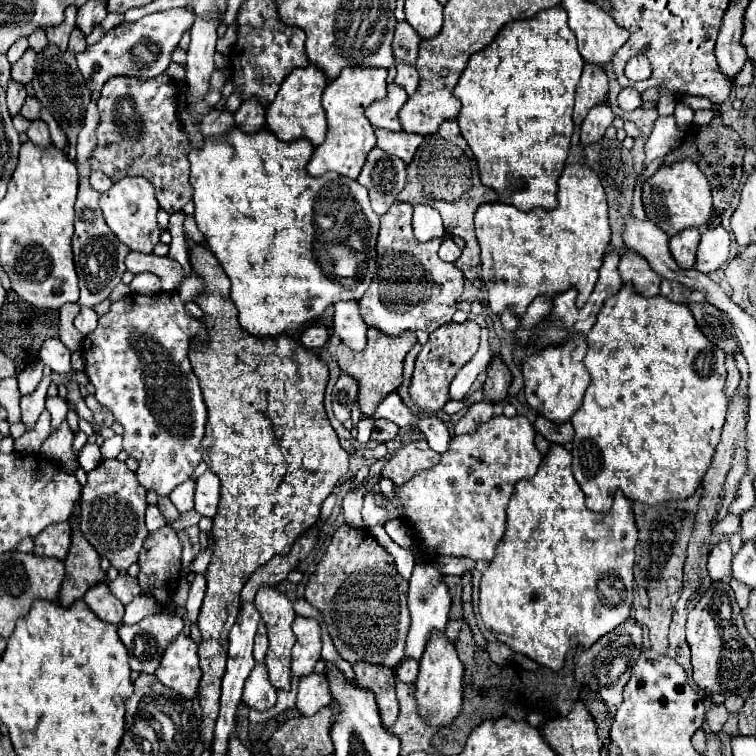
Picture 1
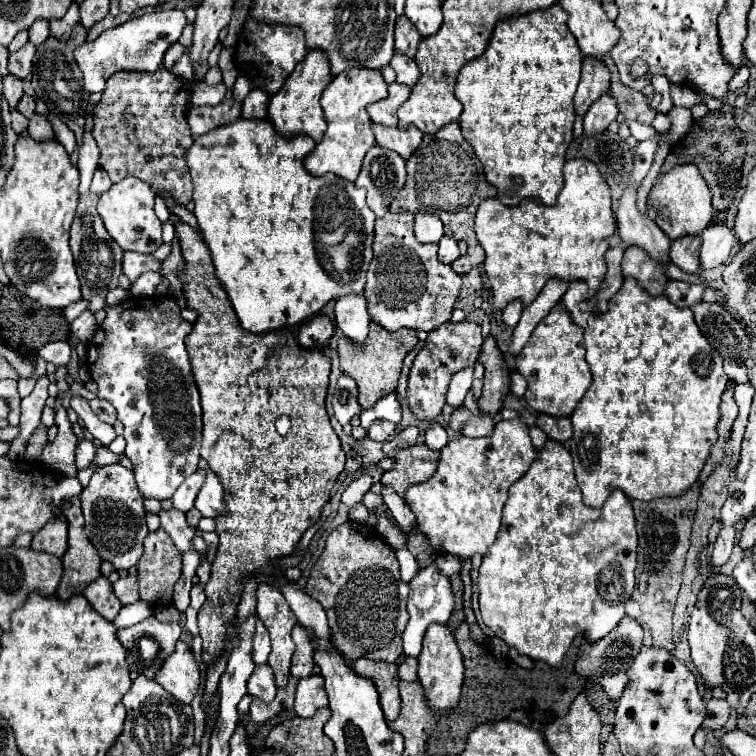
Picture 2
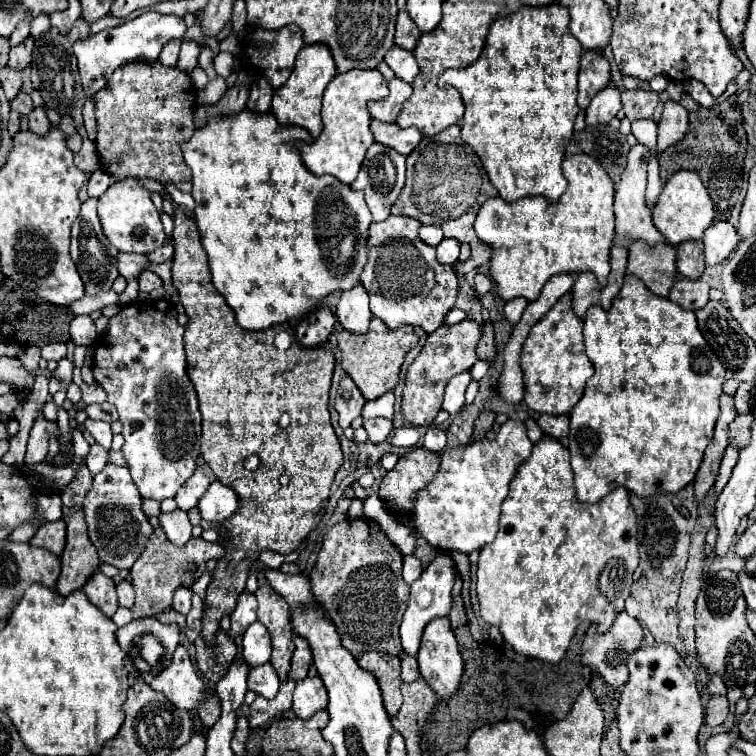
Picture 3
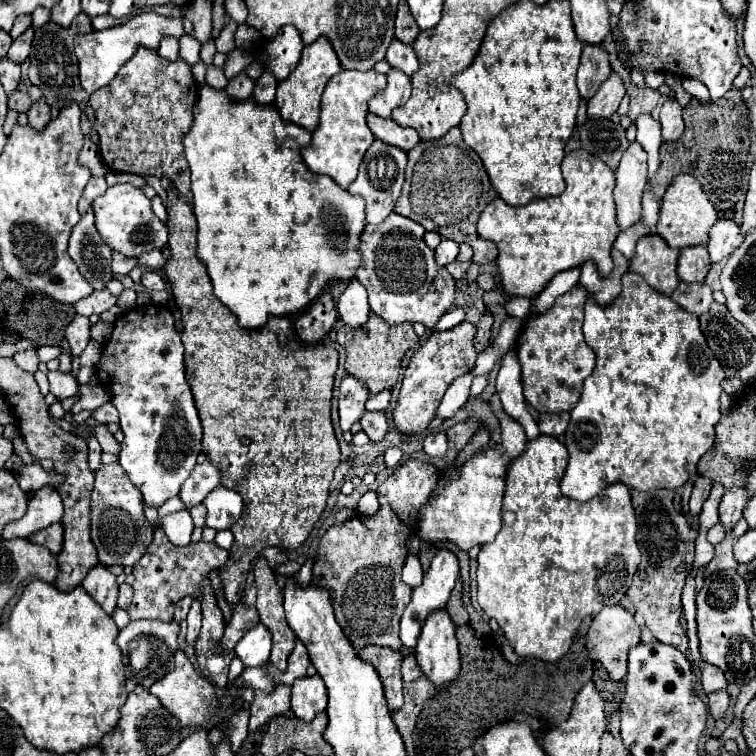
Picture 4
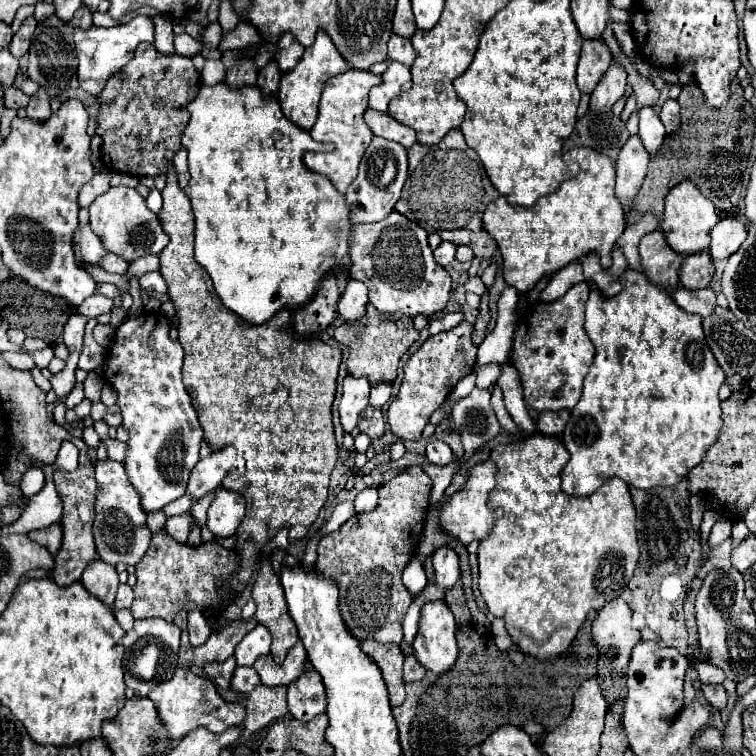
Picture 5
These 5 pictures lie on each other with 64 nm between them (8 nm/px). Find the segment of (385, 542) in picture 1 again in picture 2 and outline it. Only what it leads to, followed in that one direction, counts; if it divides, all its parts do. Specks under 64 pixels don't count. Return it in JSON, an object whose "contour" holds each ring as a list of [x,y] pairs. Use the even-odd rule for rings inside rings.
{"contour":[[[396,550],[396,558],[398,558],[398,562],[400,562],[400,574],[402,574],[402,580],[404,582],[410,582],[414,576],[416,576],[416,572],[418,572],[418,562],[416,562],[416,558],[408,552],[408,550]]]}

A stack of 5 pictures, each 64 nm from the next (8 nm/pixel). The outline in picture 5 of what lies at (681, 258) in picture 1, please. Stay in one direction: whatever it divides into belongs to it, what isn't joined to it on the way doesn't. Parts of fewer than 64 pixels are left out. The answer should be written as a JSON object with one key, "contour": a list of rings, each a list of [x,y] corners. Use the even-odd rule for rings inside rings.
{"contour":[[[700,252],[696,256],[686,256],[680,268],[680,282],[684,288],[700,290],[708,288],[714,278],[714,264],[708,252]]]}

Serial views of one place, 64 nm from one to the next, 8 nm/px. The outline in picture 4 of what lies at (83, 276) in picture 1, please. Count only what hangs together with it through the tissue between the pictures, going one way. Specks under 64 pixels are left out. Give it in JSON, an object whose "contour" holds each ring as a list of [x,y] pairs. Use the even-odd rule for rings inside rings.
{"contour":[[[92,210],[72,228],[68,252],[78,264],[80,272],[88,276],[88,282],[94,290],[102,290],[106,282],[112,280],[112,270],[108,270],[108,260],[112,250],[100,240],[100,234],[94,228]]]}

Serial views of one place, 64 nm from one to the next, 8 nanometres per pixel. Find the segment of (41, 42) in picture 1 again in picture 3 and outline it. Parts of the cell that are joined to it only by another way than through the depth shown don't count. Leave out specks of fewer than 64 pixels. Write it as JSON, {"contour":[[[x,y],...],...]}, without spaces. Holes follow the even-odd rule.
{"contour":[[[38,14],[36,18],[32,18],[32,30],[30,30],[30,34],[32,34],[32,38],[40,38],[44,32],[48,32],[48,28],[50,28],[48,14]]]}

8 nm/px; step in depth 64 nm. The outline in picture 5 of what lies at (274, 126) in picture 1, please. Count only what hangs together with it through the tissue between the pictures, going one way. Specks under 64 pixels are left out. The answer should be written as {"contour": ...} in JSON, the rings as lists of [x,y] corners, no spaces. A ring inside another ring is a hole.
{"contour":[[[318,30],[316,34],[316,42],[304,50],[300,62],[282,76],[280,80],[280,88],[278,88],[278,100],[282,106],[282,112],[288,120],[292,120],[296,126],[310,130],[316,122],[318,116],[318,100],[322,94],[322,88],[326,84],[326,80],[330,80],[336,74],[342,74],[350,70],[350,64],[344,60],[344,56],[336,50],[334,42],[330,40],[330,36],[324,30]]]}

